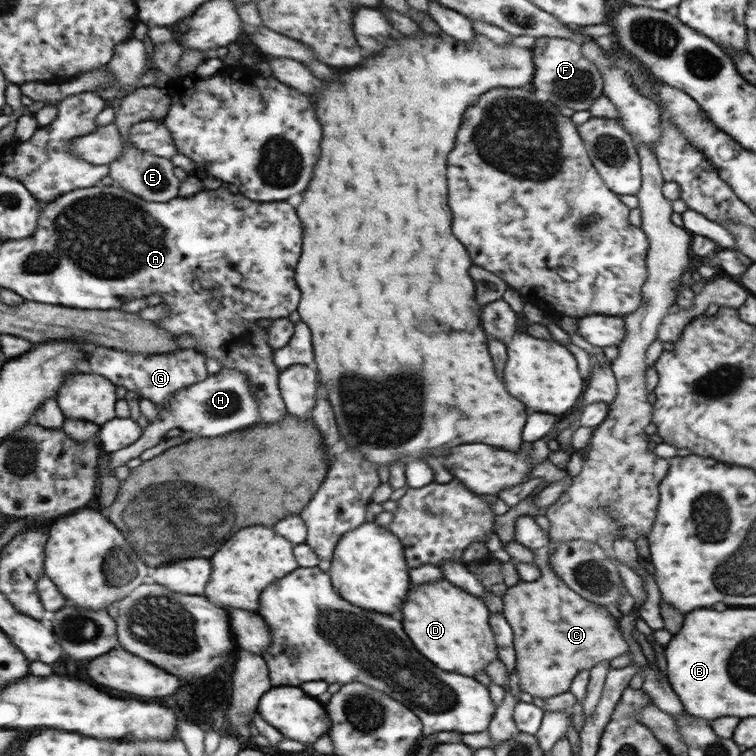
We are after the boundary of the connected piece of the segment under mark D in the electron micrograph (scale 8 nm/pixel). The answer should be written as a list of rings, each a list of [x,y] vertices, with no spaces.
[[[444,578],[431,584],[423,584],[409,592],[409,602],[403,612],[405,632],[409,632],[409,640],[437,664],[437,668],[445,672],[455,672],[472,676],[487,670],[489,662],[499,658],[495,634],[492,632],[489,612],[479,597],[472,593],[455,588]]]

